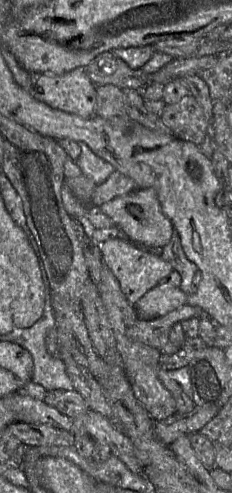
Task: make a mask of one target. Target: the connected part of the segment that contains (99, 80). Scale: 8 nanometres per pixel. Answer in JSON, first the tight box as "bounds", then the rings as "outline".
{"bounds":[85,52,150,91],"outline":[[[104,52],[97,56],[85,67],[85,71],[88,78],[95,86],[112,85],[121,90],[135,89],[143,91],[149,84],[150,75],[146,75],[142,69],[131,69],[122,59],[115,57],[112,52]]]}

